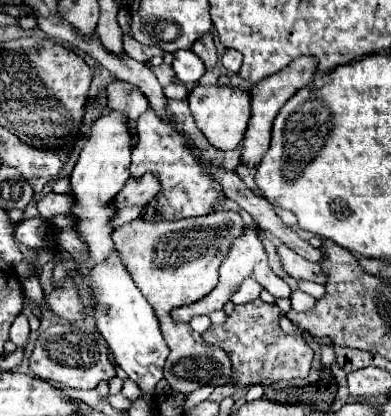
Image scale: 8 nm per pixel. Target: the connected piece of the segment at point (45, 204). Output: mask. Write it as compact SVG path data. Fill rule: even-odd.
M49 192L45 198L37 202L41 218L49 220L57 214L69 214L71 212L71 194L53 194Z

